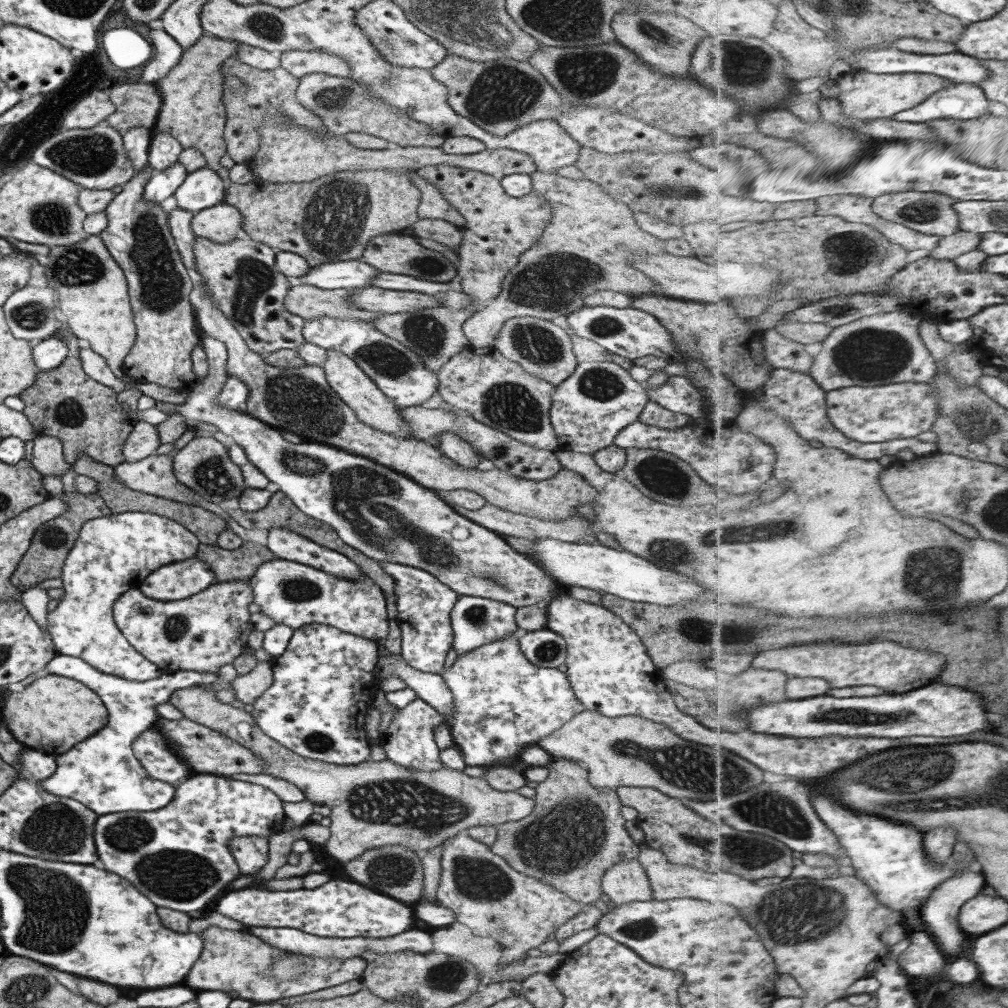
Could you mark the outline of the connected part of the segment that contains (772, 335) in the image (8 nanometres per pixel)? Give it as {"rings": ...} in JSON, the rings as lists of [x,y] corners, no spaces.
{"rings":[[[773,329],[763,335],[763,342],[769,362],[777,369],[787,368],[811,375],[811,368],[816,358],[807,352],[805,344],[793,342]]]}

